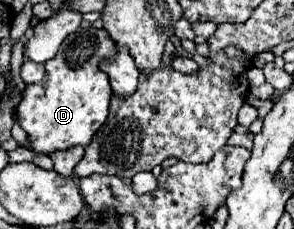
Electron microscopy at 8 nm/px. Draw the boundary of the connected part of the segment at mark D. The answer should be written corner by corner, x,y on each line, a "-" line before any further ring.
79,28
77,32
69,34
63,40
57,56
53,60
45,62
45,78
37,84
25,86
25,90
21,94
21,102
17,106
17,120
19,120
19,126
27,132
29,140
31,140
27,144
29,150
33,150
37,154
53,154
57,150
67,150
73,146
87,146
91,142
93,134
107,120
109,98
113,94
107,74
99,70
99,62
103,58
115,58
115,42
109,40
109,34
105,30

